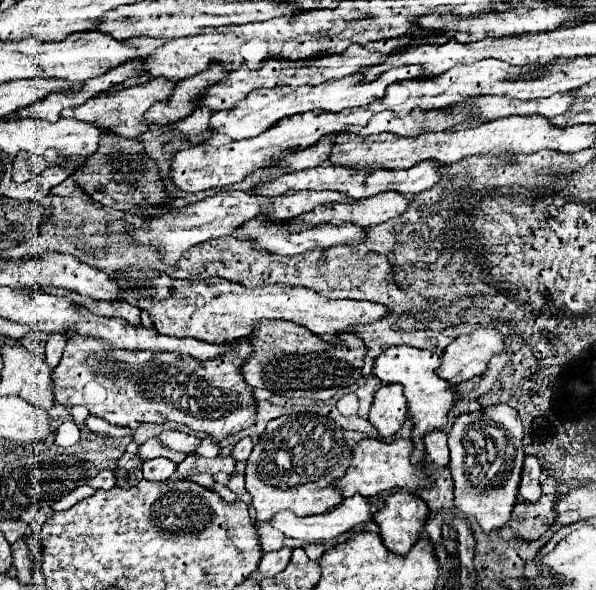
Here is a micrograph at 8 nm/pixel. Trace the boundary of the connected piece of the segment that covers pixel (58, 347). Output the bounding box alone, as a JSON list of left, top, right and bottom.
[44,334,66,368]

